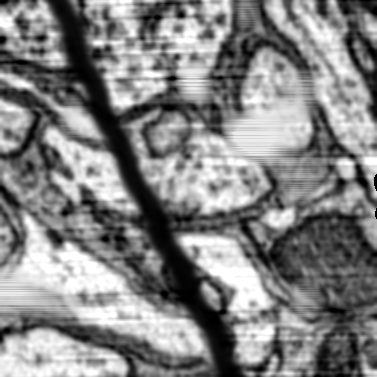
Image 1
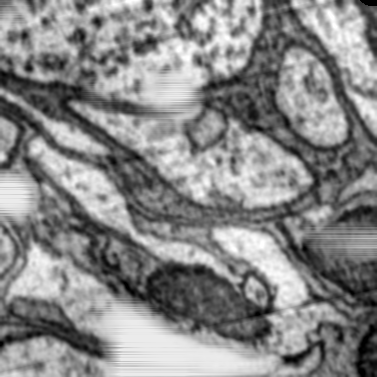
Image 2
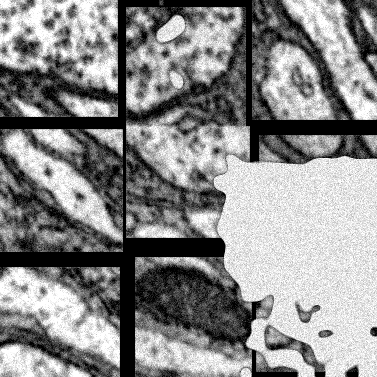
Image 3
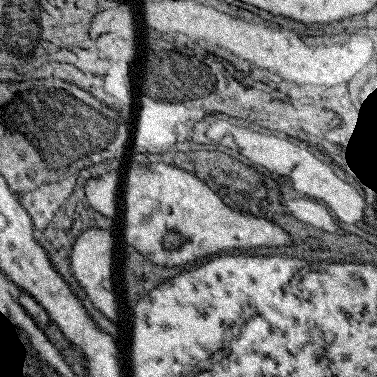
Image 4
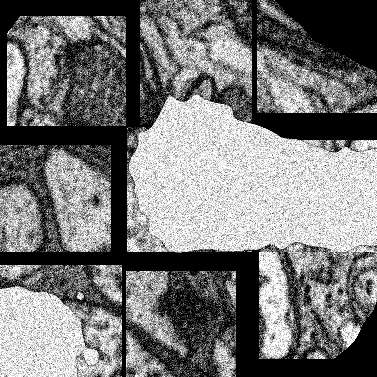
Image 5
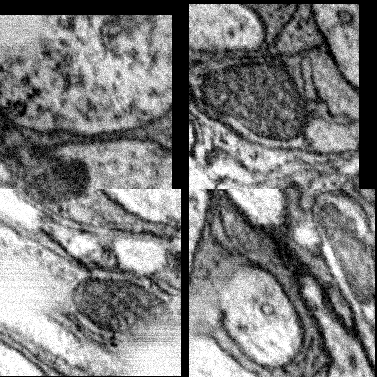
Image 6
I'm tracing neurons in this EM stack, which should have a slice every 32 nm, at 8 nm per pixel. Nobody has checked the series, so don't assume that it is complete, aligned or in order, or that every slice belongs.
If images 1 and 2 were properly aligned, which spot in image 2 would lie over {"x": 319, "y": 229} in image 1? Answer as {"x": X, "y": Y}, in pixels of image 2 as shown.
{"x": 356, "y": 223}

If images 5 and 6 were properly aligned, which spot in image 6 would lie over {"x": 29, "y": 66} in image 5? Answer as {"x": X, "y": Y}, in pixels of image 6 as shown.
{"x": 341, "y": 75}

